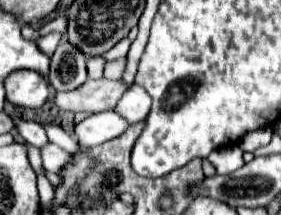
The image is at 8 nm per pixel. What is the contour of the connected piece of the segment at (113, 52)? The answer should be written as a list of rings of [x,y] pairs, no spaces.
[[[124,37],[122,41],[118,41],[104,57],[106,57],[106,61],[114,61],[114,59],[118,59],[118,57],[126,57],[126,53],[128,53],[128,47],[130,47],[130,39],[128,37]]]

